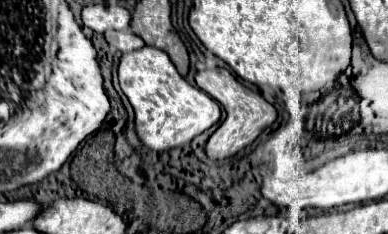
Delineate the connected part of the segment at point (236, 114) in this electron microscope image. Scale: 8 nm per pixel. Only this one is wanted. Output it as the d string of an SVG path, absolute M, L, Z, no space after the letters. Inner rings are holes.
M214 68L204 70L196 74L196 84L200 90L204 90L208 96L218 100L226 110L226 120L216 128L216 132L206 142L206 154L212 160L224 160L252 144L268 126L272 126L278 118L276 108L262 98L262 94L252 92L250 88L242 86L226 68Z

